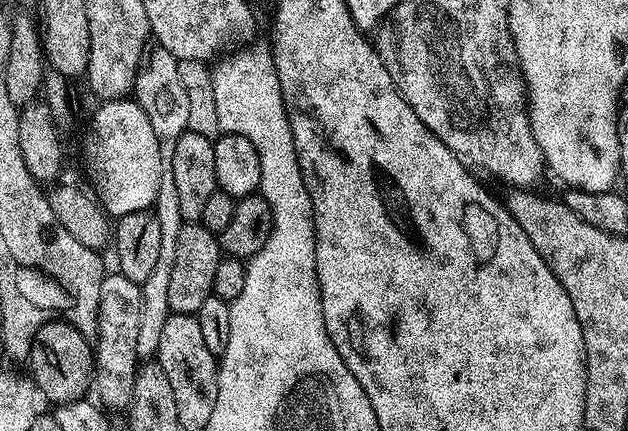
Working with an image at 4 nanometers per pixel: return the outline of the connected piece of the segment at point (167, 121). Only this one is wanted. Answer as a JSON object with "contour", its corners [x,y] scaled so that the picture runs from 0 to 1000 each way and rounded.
{"contour":[[[247,109],[239,116],[231,148],[221,162],[212,209],[213,232],[237,267],[237,285],[244,285],[244,304],[253,316],[256,341],[256,434],[250,443],[244,490],[250,499],[250,517],[256,517],[256,594],[237,647],[225,654],[228,675],[228,729],[225,759],[218,759],[218,824],[225,833],[240,833],[252,821],[256,796],[256,759],[263,759],[272,726],[269,712],[269,645],[275,640],[275,599],[282,594],[282,545],[295,520],[288,499],[288,478],[282,473],[282,432],[275,425],[275,341],[290,309],[299,306],[306,225],[298,216],[295,195],[288,193],[283,162],[285,139],[269,118]]]}

